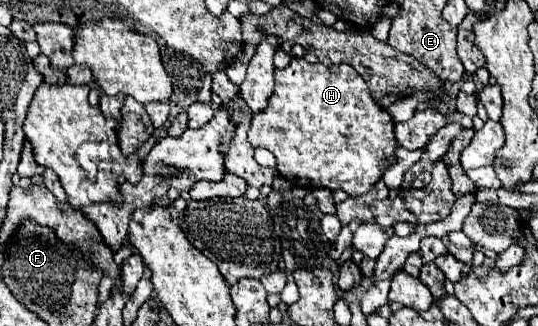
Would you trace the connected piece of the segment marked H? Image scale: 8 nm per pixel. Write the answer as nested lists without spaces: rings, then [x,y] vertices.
[[[292,59],[290,65],[284,67],[284,71],[276,71],[276,75],[276,93],[270,97],[270,105],[264,113],[252,117],[248,131],[252,147],[268,149],[278,161],[278,173],[292,185],[312,189],[326,187],[330,191],[342,189],[350,197],[366,195],[380,181],[384,165],[396,163],[394,151],[398,141],[394,135],[394,119],[388,111],[378,107],[378,103],[370,97],[364,79],[346,63],[336,65],[336,73],[332,73],[322,63],[310,65],[304,59]]]

